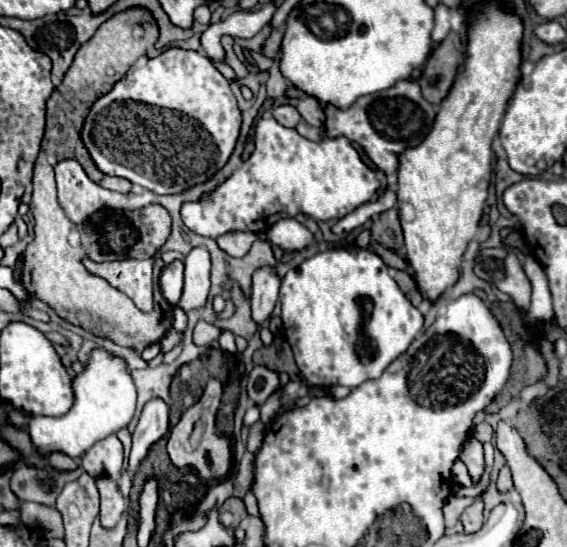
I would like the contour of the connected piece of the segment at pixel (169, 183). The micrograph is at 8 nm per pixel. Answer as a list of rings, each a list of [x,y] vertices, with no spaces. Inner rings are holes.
[[[171,48],[157,58],[151,58],[145,66],[127,72],[111,92],[101,96],[89,110],[81,128],[81,140],[93,158],[95,166],[109,176],[127,178],[155,194],[181,194],[201,182],[207,182],[219,172],[231,158],[241,130],[241,110],[217,68],[205,54]],[[163,108],[181,114],[163,114]]]

